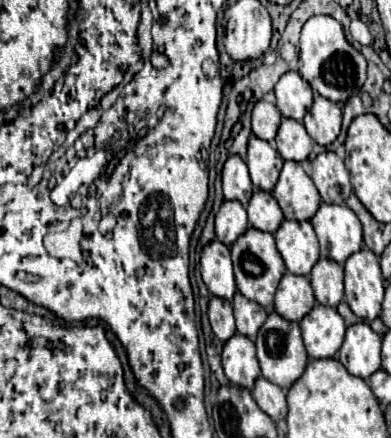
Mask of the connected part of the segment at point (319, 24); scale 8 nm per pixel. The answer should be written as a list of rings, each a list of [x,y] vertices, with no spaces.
[[[313,16],[305,22],[301,30],[301,52],[299,52],[299,74],[309,82],[311,90],[319,96],[345,104],[351,96],[357,96],[367,78],[367,62],[359,50],[355,50],[345,34],[341,24],[331,16]]]

